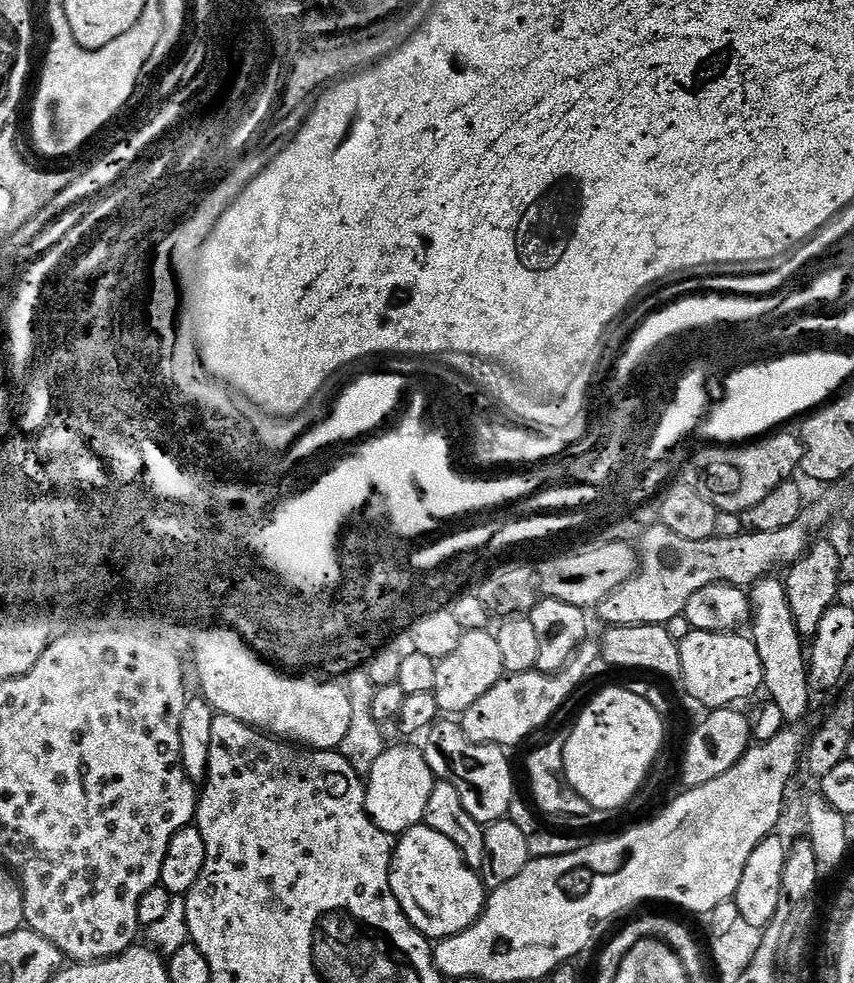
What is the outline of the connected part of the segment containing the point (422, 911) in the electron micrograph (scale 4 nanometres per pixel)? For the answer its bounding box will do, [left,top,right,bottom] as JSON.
[390,825,484,942]

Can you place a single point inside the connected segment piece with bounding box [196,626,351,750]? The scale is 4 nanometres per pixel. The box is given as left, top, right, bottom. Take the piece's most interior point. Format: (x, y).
(237, 683)

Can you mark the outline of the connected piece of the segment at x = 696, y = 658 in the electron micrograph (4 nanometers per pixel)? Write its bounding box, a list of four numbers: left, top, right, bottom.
[680,631,764,710]

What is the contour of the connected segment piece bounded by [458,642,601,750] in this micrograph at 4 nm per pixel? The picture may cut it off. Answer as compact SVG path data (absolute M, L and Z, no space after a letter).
M585 642L561 672L549 674L533 670L517 676L505 675L494 690L478 698L478 702L474 702L474 706L459 717L460 729L474 744L497 744L499 748L512 750L515 744L534 735L567 702L568 695L587 678L592 663L600 659L599 647L595 643Z

